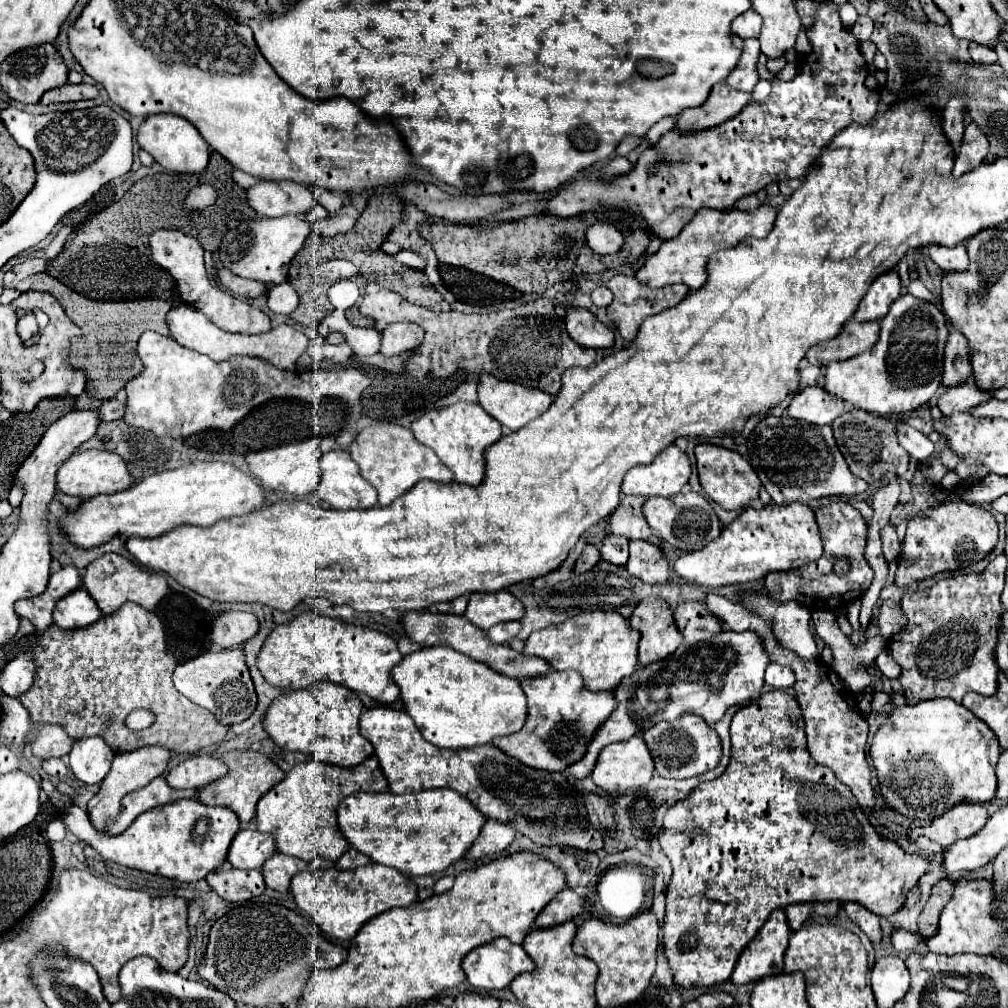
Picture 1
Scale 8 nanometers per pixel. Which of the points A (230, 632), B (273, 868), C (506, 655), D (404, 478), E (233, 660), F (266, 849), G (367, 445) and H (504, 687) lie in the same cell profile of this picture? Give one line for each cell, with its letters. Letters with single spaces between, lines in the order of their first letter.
A
B
C
D G
E
F
H

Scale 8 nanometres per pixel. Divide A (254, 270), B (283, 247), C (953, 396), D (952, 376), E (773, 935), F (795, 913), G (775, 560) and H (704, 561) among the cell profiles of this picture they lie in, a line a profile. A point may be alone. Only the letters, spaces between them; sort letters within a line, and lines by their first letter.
A B
C
D
E
F
G H

